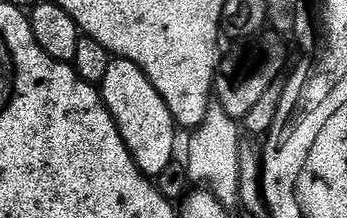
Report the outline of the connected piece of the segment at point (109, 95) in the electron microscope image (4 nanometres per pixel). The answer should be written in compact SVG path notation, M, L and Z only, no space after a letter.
M120 59L110 60L107 75L103 75L99 92L106 109L115 119L117 129L121 132L133 161L144 176L156 179L163 167L174 164L173 152L177 149L179 126L174 121L167 103L161 98L159 91L155 91L151 79L147 79L147 75L139 66Z

